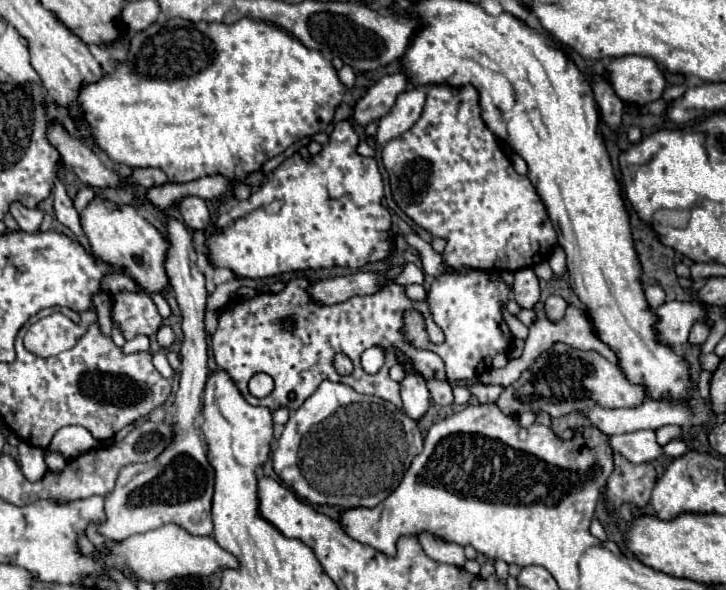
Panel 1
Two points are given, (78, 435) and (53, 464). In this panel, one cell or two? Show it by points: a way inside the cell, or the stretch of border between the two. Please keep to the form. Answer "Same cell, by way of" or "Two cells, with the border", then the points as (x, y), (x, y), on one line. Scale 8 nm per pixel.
Two cells, with the border (48, 448), (60, 452), (60, 454), (62, 454), (62, 456), (64, 456), (64, 458), (66, 458), (67, 461)

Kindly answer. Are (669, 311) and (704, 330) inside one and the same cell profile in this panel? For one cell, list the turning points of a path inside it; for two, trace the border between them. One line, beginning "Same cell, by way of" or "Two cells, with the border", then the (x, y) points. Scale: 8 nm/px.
Two cells, with the border (687, 344), (689, 333), (692, 329), (693, 323), (696, 320), (706, 318)

